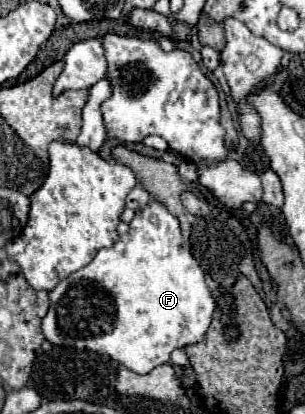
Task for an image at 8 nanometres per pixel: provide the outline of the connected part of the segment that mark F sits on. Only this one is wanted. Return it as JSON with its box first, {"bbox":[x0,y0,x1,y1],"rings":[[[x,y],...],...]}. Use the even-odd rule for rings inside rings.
{"bbox":[43,199,215,375],"rings":[[[155,199],[135,211],[129,231],[119,235],[113,247],[97,251],[89,265],[59,281],[57,287],[49,291],[49,299],[51,305],[43,319],[43,335],[47,341],[109,355],[139,375],[151,373],[155,367],[167,363],[173,349],[203,341],[215,313],[215,299],[201,267],[193,263],[191,253],[183,253],[179,221]]]}

